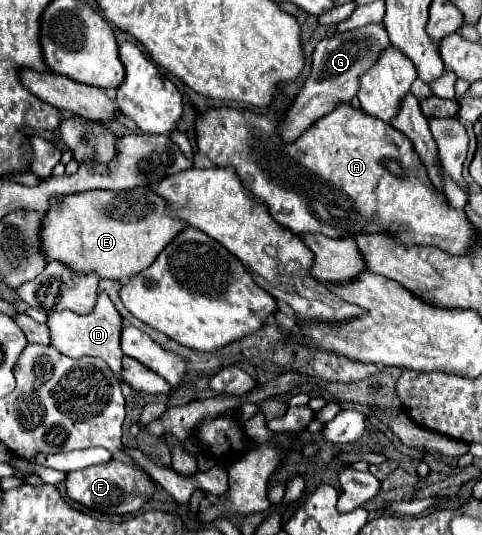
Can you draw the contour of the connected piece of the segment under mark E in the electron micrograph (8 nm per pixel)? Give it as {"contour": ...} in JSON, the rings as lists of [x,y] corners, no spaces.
{"contour":[[[136,186],[132,190],[88,190],[68,196],[54,196],[50,210],[42,218],[40,226],[40,250],[46,262],[60,262],[76,274],[98,274],[110,280],[128,280],[144,268],[148,268],[162,248],[184,228],[186,224],[168,216],[168,206],[152,190]]]}

